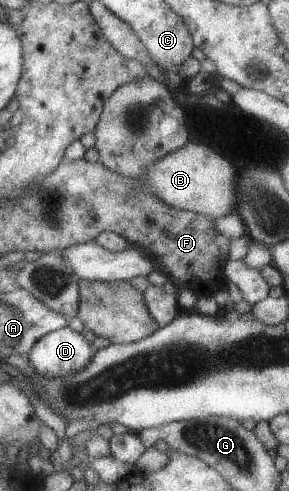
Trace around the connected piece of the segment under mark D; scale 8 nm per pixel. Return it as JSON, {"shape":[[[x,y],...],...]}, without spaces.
{"shape":[[[66,325],[36,341],[28,357],[30,366],[40,377],[54,379],[84,369],[94,350],[93,344],[88,343],[82,333]]]}

